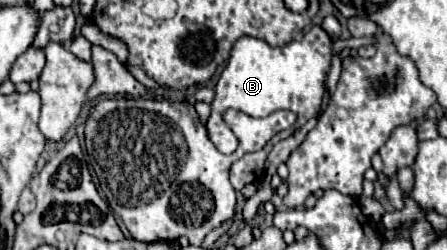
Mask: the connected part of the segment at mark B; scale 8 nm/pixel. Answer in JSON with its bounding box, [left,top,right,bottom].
[207,26,331,190]

